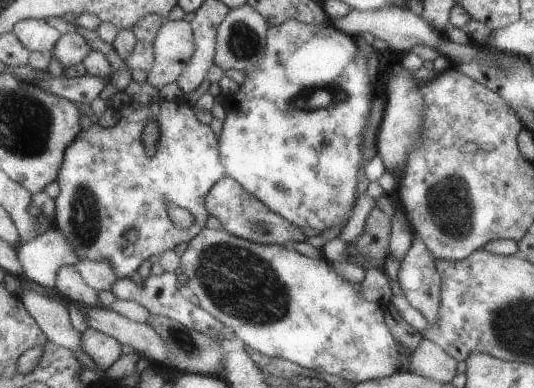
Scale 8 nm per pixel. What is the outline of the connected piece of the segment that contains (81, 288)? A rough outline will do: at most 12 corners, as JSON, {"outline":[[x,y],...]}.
{"outline":[[74,266],[57,271],[55,288],[70,303],[102,306]]}

